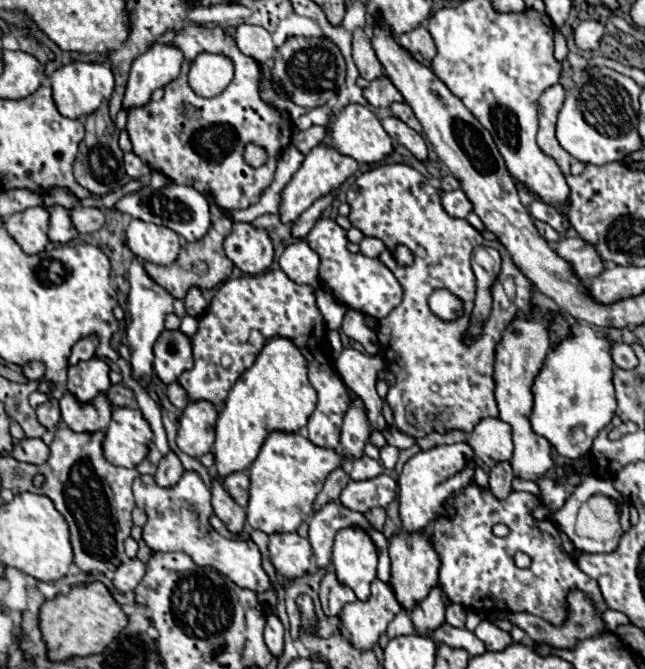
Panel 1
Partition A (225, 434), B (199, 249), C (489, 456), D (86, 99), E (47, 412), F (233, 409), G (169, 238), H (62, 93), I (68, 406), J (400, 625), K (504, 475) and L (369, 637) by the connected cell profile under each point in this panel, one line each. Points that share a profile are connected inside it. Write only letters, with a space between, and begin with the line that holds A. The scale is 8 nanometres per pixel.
A F
B
C
D H
E
G
I
J
K
L

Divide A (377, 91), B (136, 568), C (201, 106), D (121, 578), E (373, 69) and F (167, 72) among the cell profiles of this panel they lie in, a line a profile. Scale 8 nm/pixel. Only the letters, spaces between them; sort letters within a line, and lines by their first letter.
A
B D
C
E
F

